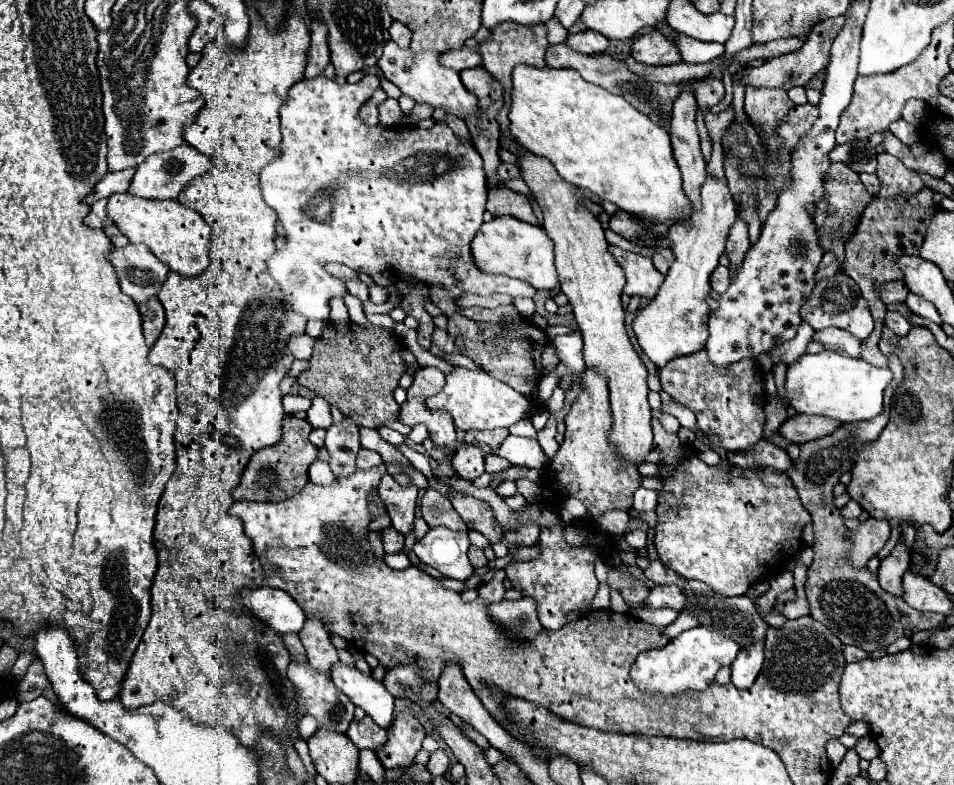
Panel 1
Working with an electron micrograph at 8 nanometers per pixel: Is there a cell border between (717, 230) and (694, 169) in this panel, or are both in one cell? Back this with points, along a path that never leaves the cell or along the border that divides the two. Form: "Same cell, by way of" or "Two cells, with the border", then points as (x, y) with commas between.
Two cells, with the border (691, 213), (694, 213), (698, 209), (698, 206), (701, 205), (700, 190), (701, 185), (704, 185), (705, 177), (707, 174)

